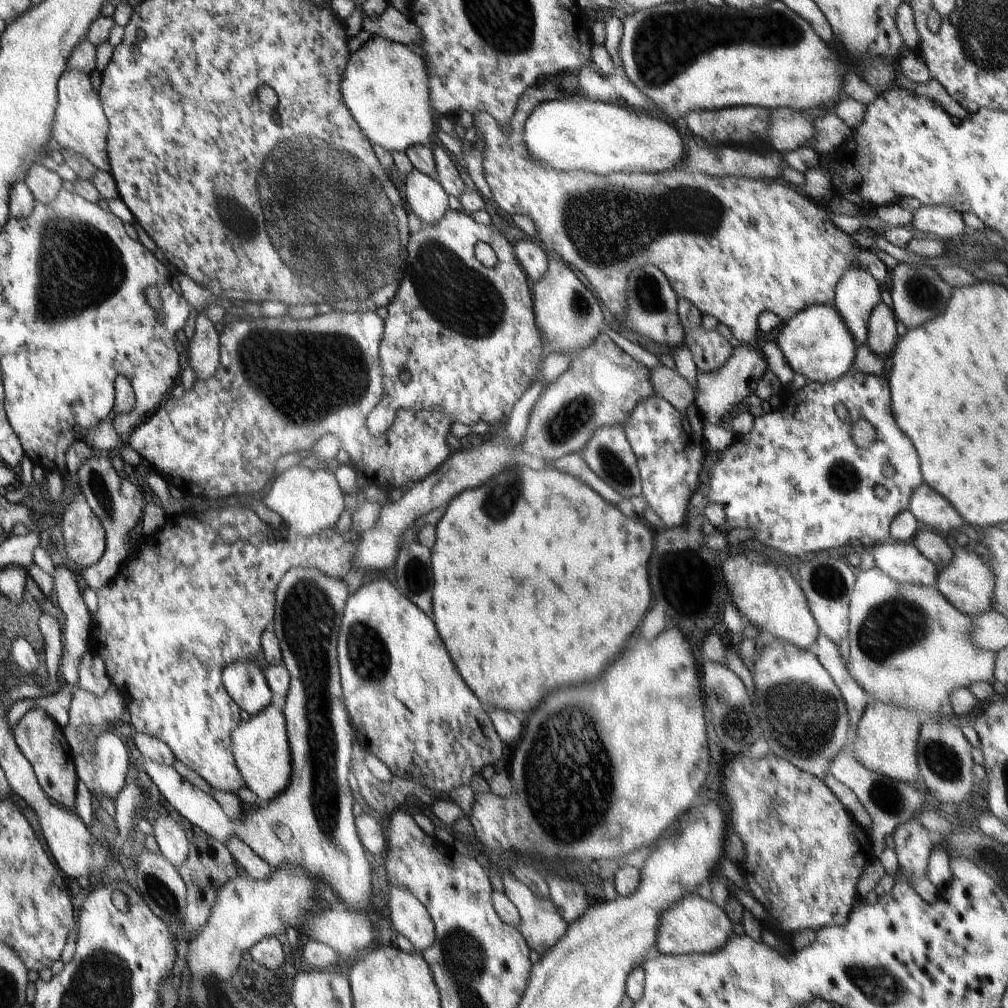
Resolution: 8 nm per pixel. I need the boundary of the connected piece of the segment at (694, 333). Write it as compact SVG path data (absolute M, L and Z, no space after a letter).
M702 324L694 328L683 327L684 347L692 352L697 370L710 374L726 366L734 347L718 330L707 331Z

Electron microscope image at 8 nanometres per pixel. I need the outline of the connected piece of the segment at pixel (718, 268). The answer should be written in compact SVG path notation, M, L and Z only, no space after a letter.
M542 82L542 84L536 84L529 88L516 108L516 113L512 118L512 122L508 124L508 128L504 126L498 126L498 122L487 113L480 113L473 116L473 129L470 131L470 140L475 143L474 137L480 138L480 144L482 144L482 164L484 165L484 178L488 183L490 191L492 192L494 202L499 208L499 211L508 213L508 215L524 215L528 216L536 230L538 230L538 238L542 240L542 246L544 250L548 252L554 252L556 256L560 256L568 266L572 266L576 272L584 275L584 278L588 280L590 284L589 288L594 290L594 294L602 300L602 304L614 315L616 318L624 318L624 312L628 310L628 302L626 302L626 284L630 277L630 272L634 268L640 268L644 264L654 264L658 270L662 270L666 274L666 278L670 282L674 293L677 298L684 298L688 302L692 302L696 308L708 316L714 316L716 320L719 320L721 324L726 326L732 333L732 336L740 342L740 344L756 344L764 358L768 360L768 369L770 372L776 374L776 378L780 380L782 384L783 396L788 396L788 387L792 383L794 372L792 368L788 366L782 350L777 343L763 343L758 337L758 316L762 312L772 312L776 314L782 320L788 320L794 318L796 314L799 314L804 308L812 306L812 304L830 304L833 305L835 300L835 289L836 284L840 281L840 278L844 276L846 270L850 268L862 268L862 270L868 270L868 274L872 274L872 278L876 278L878 283L886 284L889 282L890 269L876 257L869 250L862 250L861 247L854 244L854 240L840 228L835 225L828 218L828 209L822 206L822 203L817 200L813 200L807 197L802 191L794 190L792 186L788 184L780 184L776 180L761 180L754 178L743 178L734 176L714 177L708 174L700 172L691 173L685 171L682 167L677 167L673 170L664 170L658 173L616 173L612 172L608 175L598 175L590 172L582 172L582 170L572 170L570 172L558 172L558 170L552 170L552 168L544 168L540 166L540 162L532 162L532 158L528 156L528 148L524 144L524 122L530 115L530 112L542 101L552 101L552 96L560 96L558 88L552 84L552 82Z

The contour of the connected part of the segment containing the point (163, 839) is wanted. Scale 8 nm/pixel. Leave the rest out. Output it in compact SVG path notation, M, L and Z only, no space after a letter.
M160 816L153 827L159 852L178 869L188 858L190 844L180 824L170 816Z

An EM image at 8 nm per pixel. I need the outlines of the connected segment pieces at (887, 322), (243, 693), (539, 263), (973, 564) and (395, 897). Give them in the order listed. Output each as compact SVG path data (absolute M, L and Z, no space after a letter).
M883 301L872 310L867 325L867 342L870 351L876 356L889 357L894 352L899 337L895 318L894 310Z
M256 658L236 660L221 671L224 689L250 717L272 703L274 694L262 674L263 662Z
M526 240L526 242L517 242L513 248L514 256L527 278L533 283L542 280L544 274L548 272L548 256L539 244Z
M954 547L952 562L936 576L936 590L944 596L944 599L952 604L959 612L967 616L982 614L991 610L992 590L994 590L994 578L986 564L982 564L980 557L970 552L967 547Z
M389 885L388 910L394 928L406 936L416 950L430 948L435 940L435 927L428 910L408 888Z

